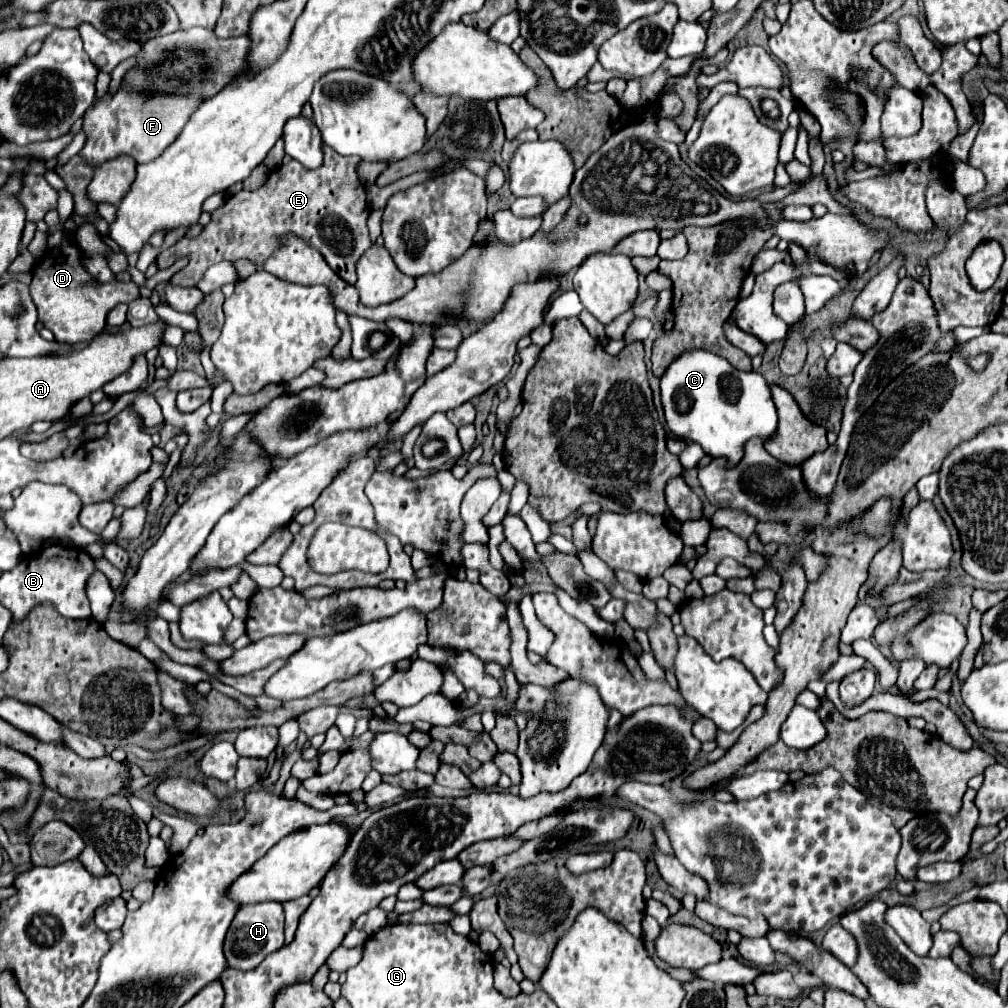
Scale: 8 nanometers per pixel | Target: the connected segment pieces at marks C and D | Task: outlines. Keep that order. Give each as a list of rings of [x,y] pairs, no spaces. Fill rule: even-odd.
[[[688,349],[678,355],[660,377],[662,405],[668,429],[682,439],[700,443],[712,457],[726,457],[736,465],[750,437],[772,435],[778,415],[766,379],[756,371],[736,371],[728,359],[704,349]]]
[[[68,241],[60,249],[48,251],[44,259],[38,263],[38,267],[34,267],[32,271],[34,277],[30,283],[30,291],[38,307],[38,319],[44,323],[44,327],[48,327],[56,335],[56,341],[62,341],[62,343],[90,341],[96,335],[100,335],[106,323],[106,315],[118,303],[128,305],[140,297],[140,287],[134,281],[128,281],[128,283],[112,281],[112,283],[100,283],[98,287],[94,287],[92,275],[88,275],[82,267],[80,249],[70,245]]]

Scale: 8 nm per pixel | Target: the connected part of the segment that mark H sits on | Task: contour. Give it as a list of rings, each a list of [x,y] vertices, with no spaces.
[[[276,901],[256,903],[256,905],[242,905],[232,919],[232,925],[226,933],[224,941],[224,955],[230,967],[250,971],[256,969],[264,957],[284,947],[284,911],[282,905]]]

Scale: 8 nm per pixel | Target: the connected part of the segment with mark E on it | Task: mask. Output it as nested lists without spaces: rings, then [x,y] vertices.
[[[324,145],[324,161],[318,169],[306,169],[304,165],[300,165],[298,161],[290,161],[288,165],[280,165],[278,169],[274,169],[268,177],[268,181],[256,189],[256,191],[240,191],[236,195],[232,195],[222,207],[218,207],[216,211],[212,211],[212,221],[204,227],[204,231],[194,237],[182,237],[176,245],[172,245],[167,249],[163,249],[156,258],[159,267],[169,267],[177,259],[185,257],[188,259],[188,265],[184,269],[180,269],[174,277],[172,283],[180,285],[180,287],[194,287],[204,271],[220,261],[238,261],[238,259],[250,259],[252,263],[256,263],[258,269],[262,269],[264,261],[276,253],[280,241],[284,239],[284,235],[296,235],[300,237],[304,243],[308,243],[310,247],[316,247],[322,257],[326,259],[326,263],[348,283],[356,283],[356,261],[360,259],[360,255],[372,247],[370,241],[370,233],[368,233],[368,213],[370,213],[370,205],[366,201],[366,189],[362,185],[362,181],[356,177],[356,167],[360,163],[360,157],[356,159],[356,155],[352,157],[344,157],[338,155],[336,151],[332,151],[328,145]]]

